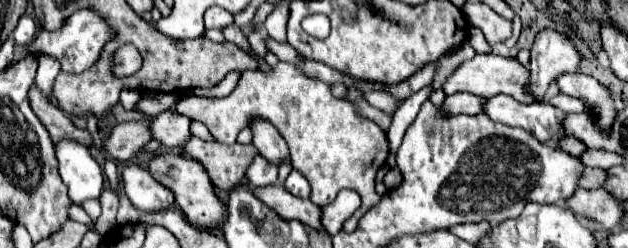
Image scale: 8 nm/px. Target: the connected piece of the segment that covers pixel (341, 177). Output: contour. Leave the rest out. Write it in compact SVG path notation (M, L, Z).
M279 62L267 72L241 72L235 90L227 98L183 96L175 110L203 122L217 142L229 146L235 144L237 134L247 128L253 118L271 122L291 150L293 168L309 180L311 200L316 205L322 207L332 202L343 188L355 190L361 196L361 206L343 224L345 232L353 232L365 210L379 202L379 194L373 186L375 174L389 154L385 132L375 122L357 116L351 102L335 98L329 84L305 76L303 70L291 62Z

